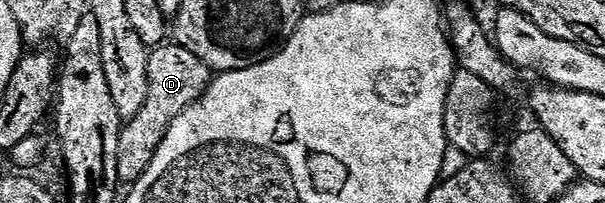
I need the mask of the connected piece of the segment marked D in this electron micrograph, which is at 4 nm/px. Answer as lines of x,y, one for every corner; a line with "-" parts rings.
163,42
151,47
149,53
148,66
144,73
146,101
136,118
125,121
120,151
116,153
118,182
122,186
132,186
144,175
160,142
164,142
172,122
176,122
176,118
184,114
188,106
192,106
205,94
212,79
210,67
200,62
200,58
192,54
192,50
184,50
184,46
176,42

